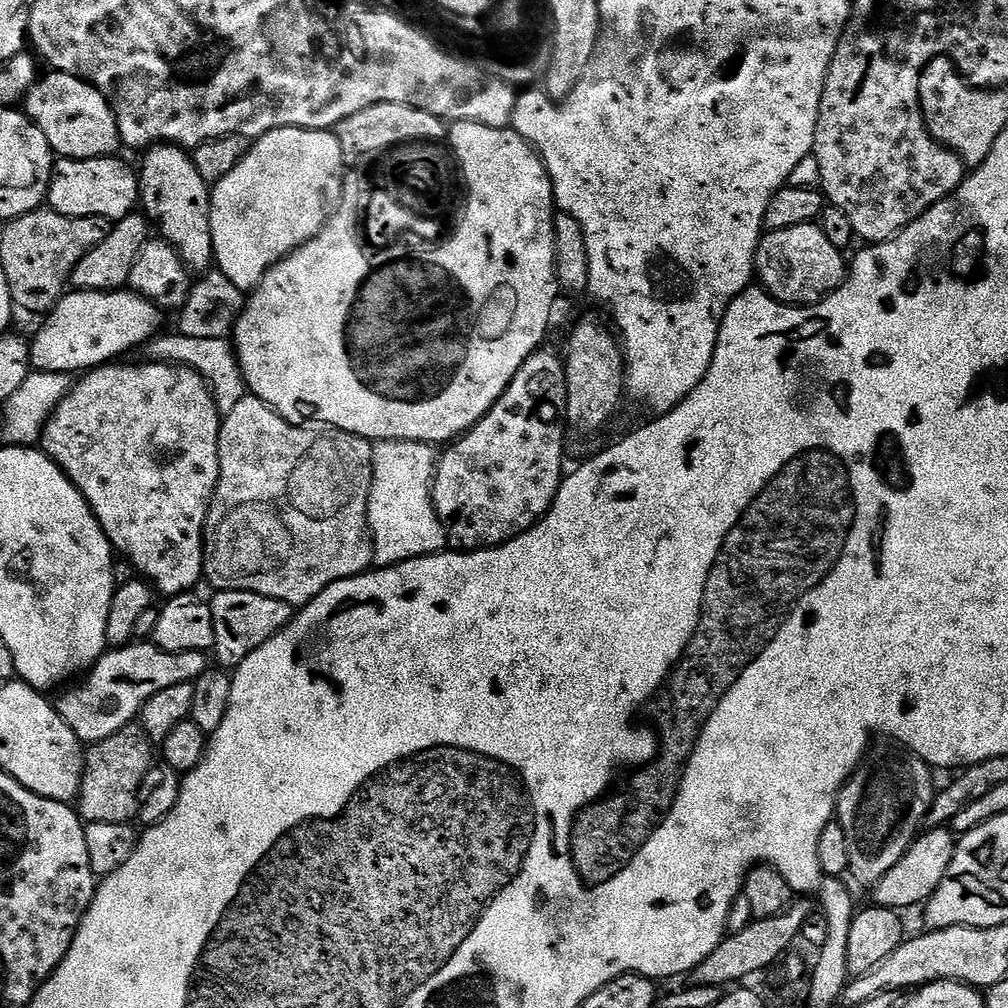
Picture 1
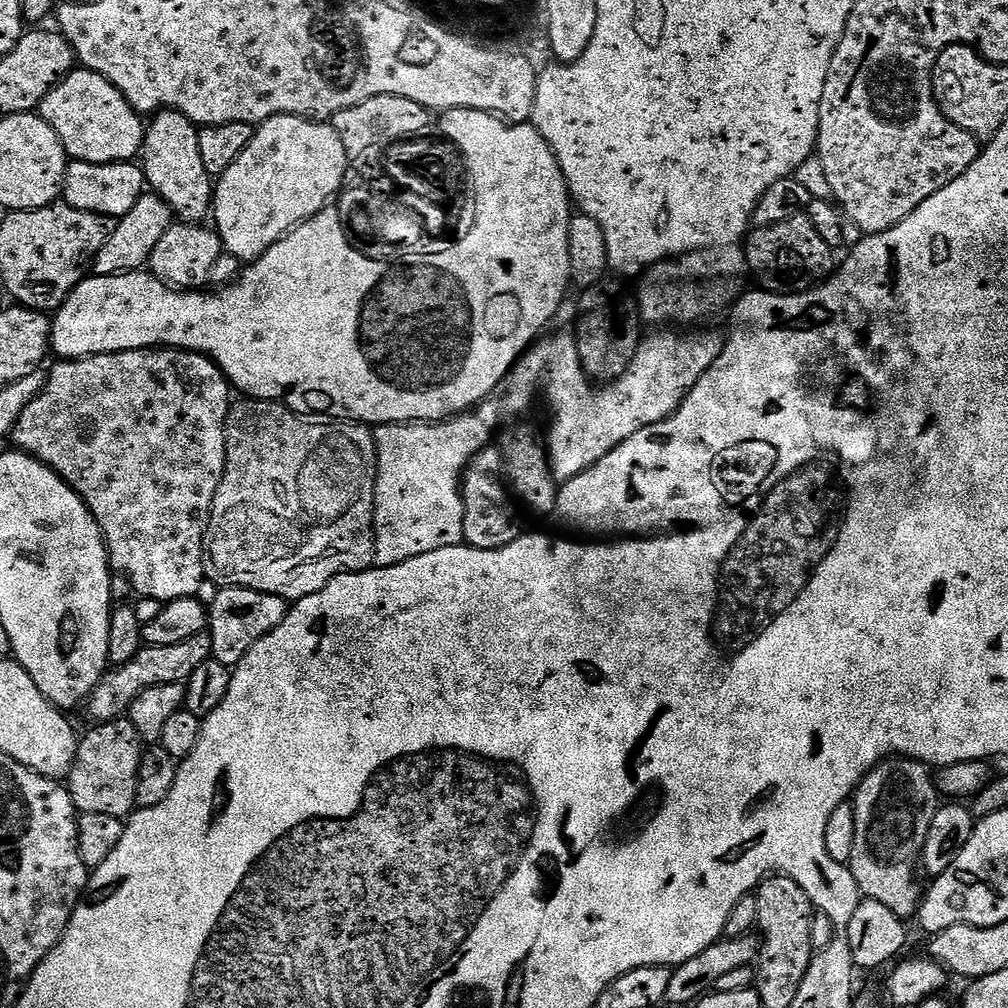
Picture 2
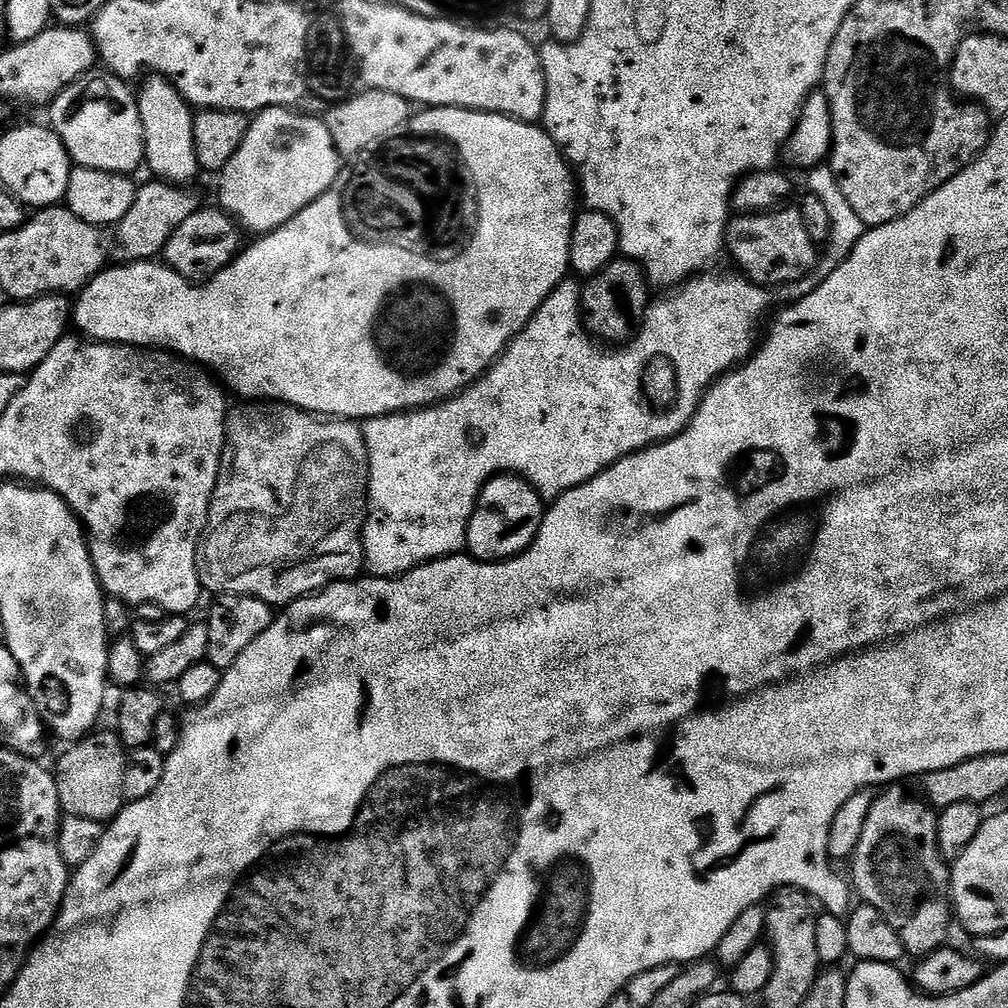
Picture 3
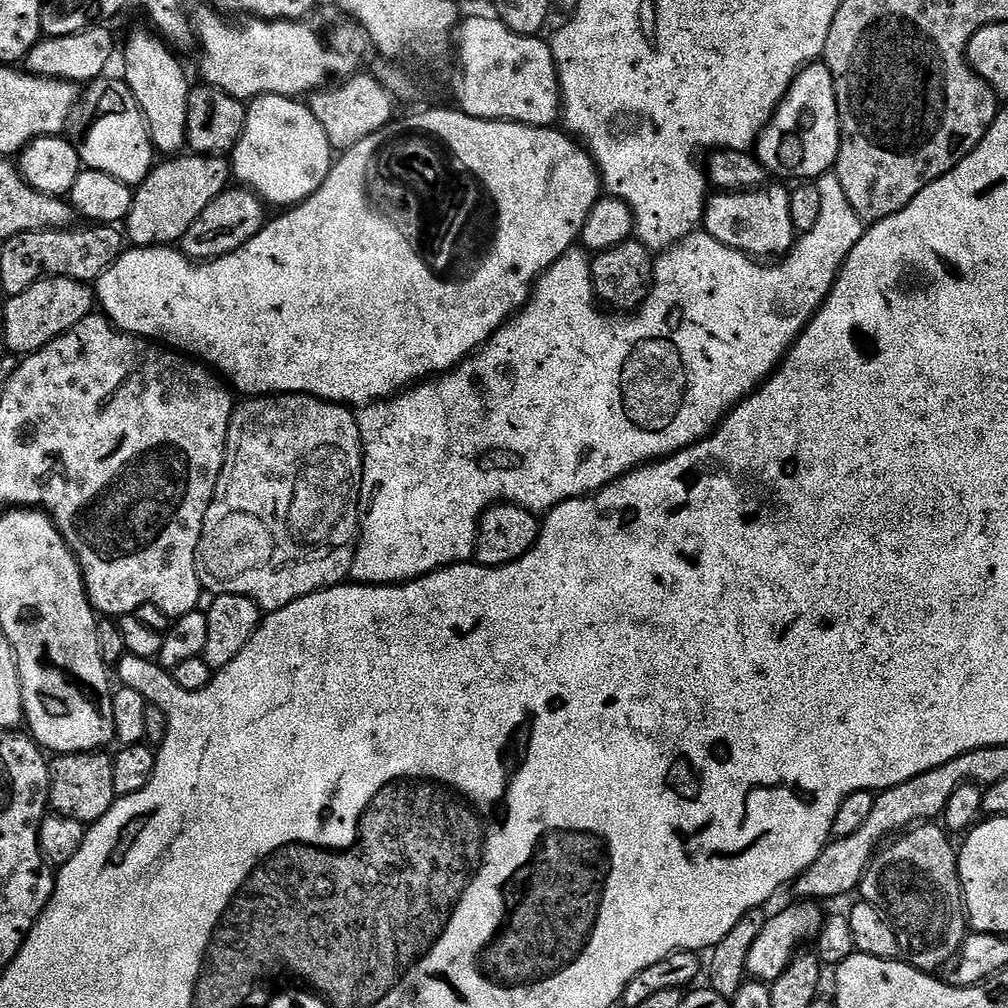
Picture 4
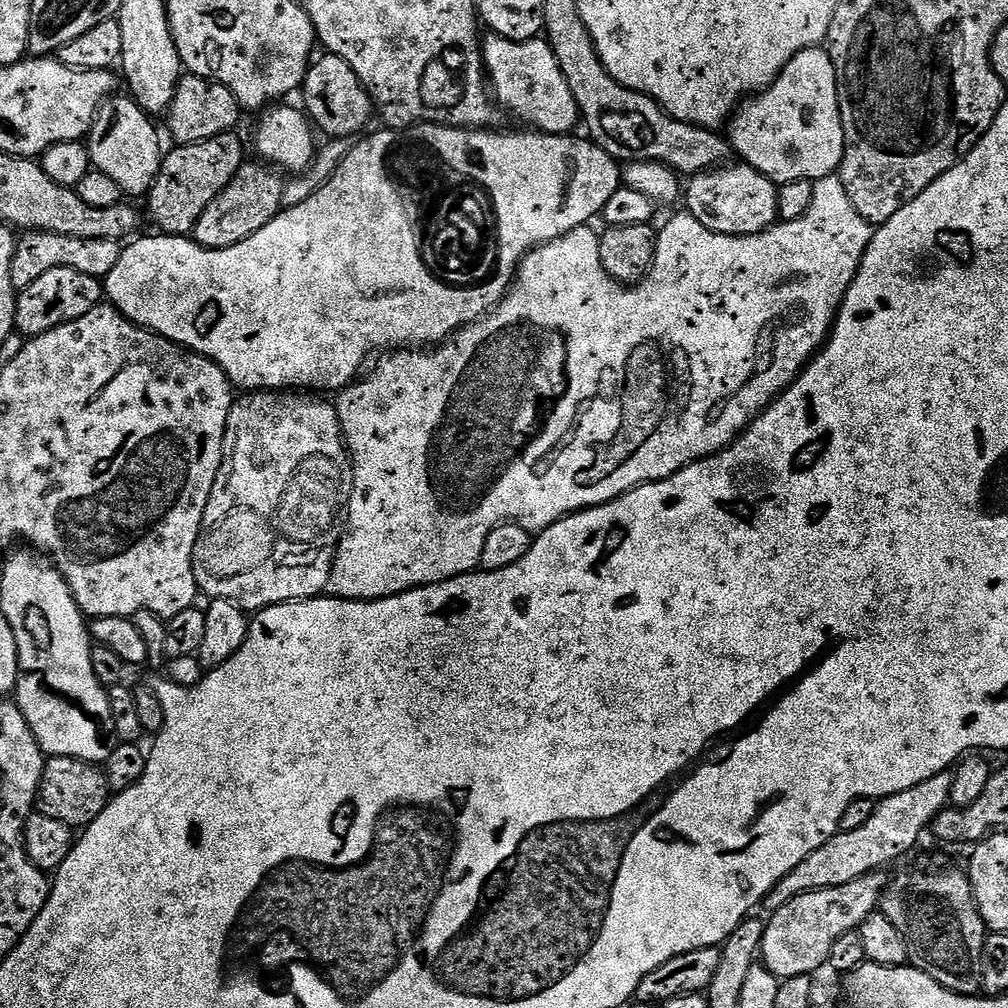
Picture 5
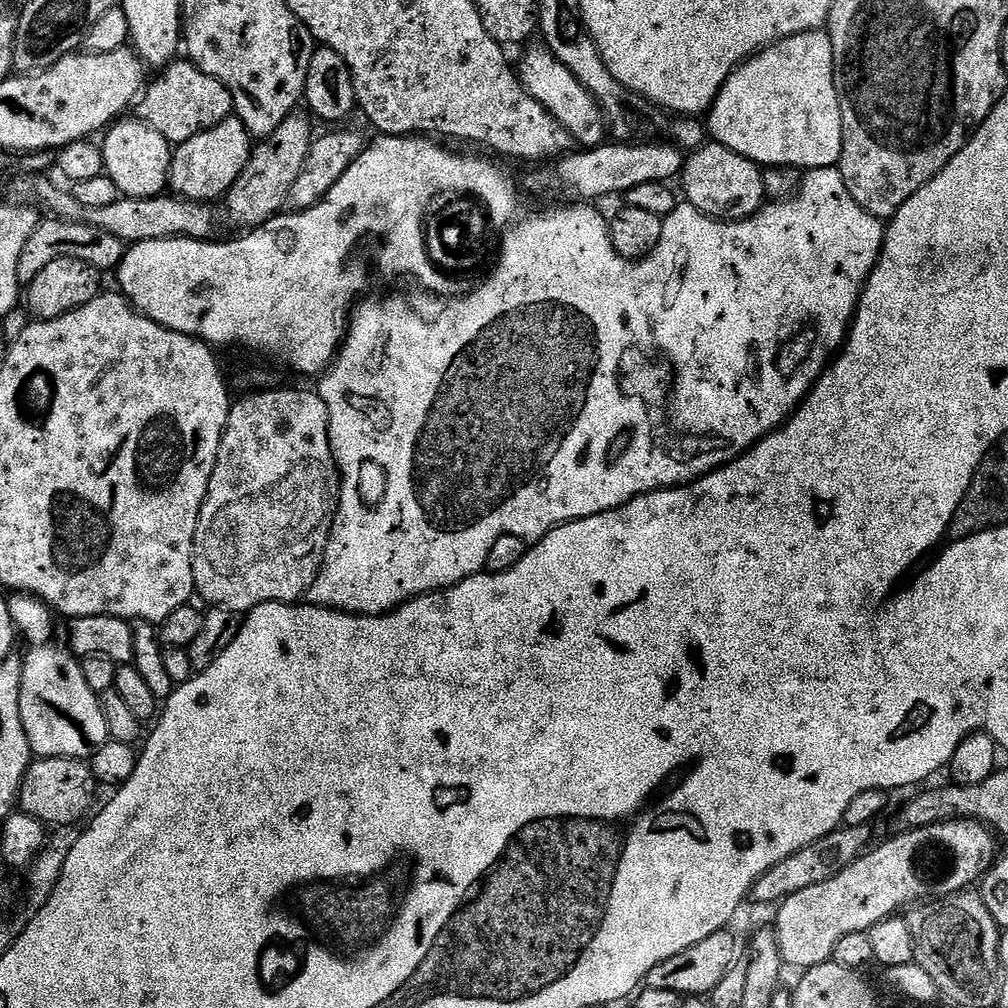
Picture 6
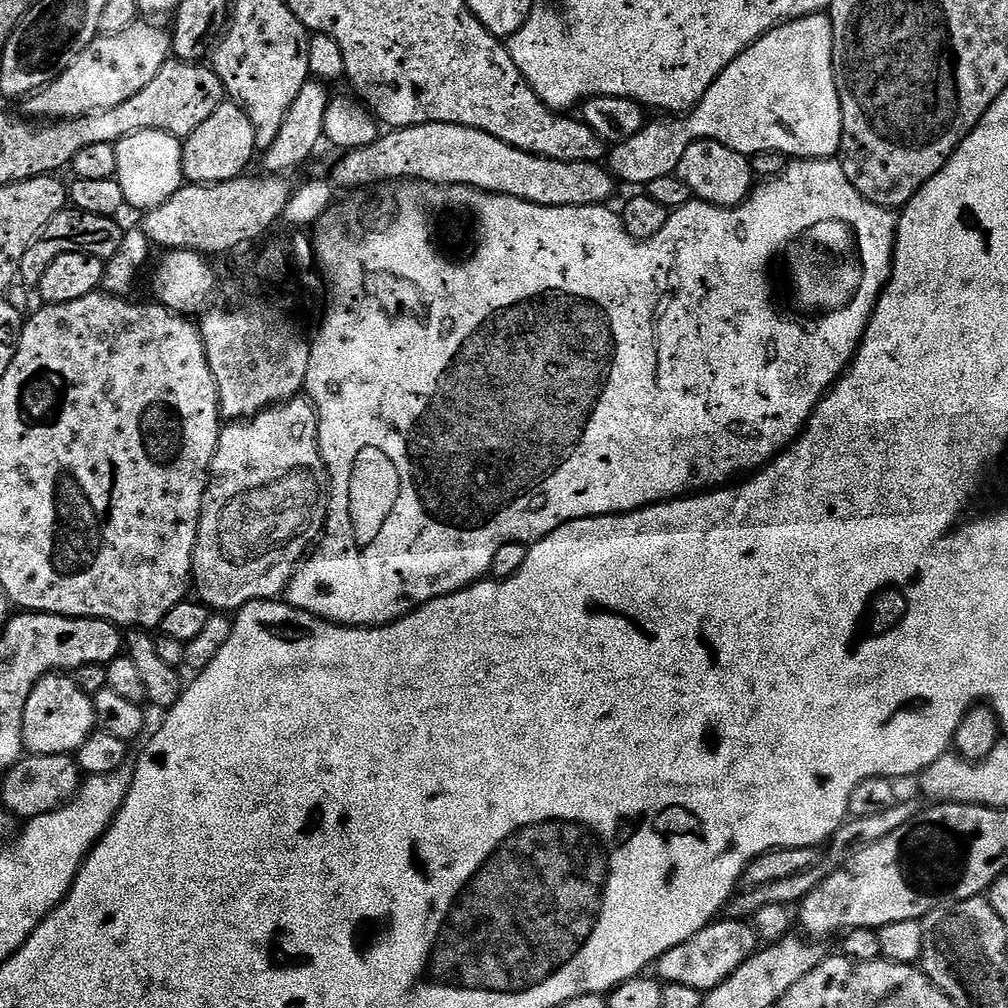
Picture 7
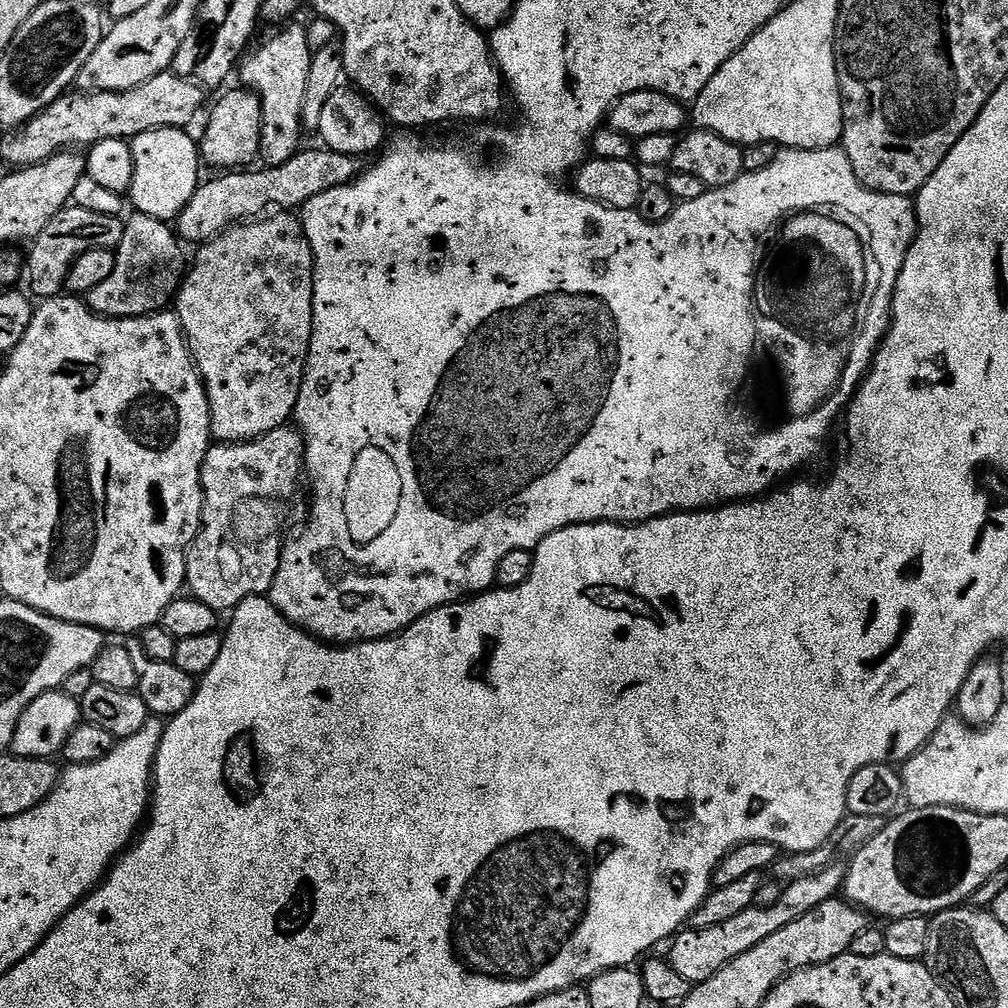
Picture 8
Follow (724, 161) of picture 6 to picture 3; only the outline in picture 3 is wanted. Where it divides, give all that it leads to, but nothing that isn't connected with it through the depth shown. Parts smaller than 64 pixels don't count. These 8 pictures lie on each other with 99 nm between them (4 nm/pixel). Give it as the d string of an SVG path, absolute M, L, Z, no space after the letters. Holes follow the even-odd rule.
M785 206L774 212L757 212L755 214L740 214L729 219L728 231L724 234L726 252L740 263L739 271L746 274L752 283L761 286L773 286L772 284L785 284L791 286L797 280L803 280L809 275L808 271L816 264L816 252L818 245L806 234L806 226L802 222L802 214L799 207Z

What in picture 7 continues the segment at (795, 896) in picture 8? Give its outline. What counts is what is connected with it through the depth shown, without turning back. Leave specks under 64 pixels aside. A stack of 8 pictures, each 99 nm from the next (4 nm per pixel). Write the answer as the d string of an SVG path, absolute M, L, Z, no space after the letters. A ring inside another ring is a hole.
M717 918L702 930L698 930L698 934L686 938L686 942L674 946L658 957L654 971L664 984L690 986L690 990L707 994L722 986L722 982L726 982L730 974L734 974L734 970L738 970L738 966L745 964L757 951L758 937L751 923Z

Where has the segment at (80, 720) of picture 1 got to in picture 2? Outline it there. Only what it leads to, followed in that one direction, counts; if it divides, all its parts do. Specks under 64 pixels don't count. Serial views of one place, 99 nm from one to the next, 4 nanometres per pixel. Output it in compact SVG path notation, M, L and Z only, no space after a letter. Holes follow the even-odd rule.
M207 634L194 638L186 638L186 642L178 642L178 646L158 646L157 648L141 647L139 654L130 662L113 667L102 679L100 685L92 691L86 701L86 709L93 716L93 721L107 722L119 720L127 713L128 707L142 694L142 690L150 690L150 686L166 686L167 684L184 684L212 655L212 643Z

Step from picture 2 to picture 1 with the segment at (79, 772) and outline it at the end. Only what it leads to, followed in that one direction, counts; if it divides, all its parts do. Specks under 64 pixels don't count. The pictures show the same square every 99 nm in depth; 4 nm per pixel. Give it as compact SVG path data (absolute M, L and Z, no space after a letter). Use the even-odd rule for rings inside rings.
M139 726L123 728L110 738L91 745L84 758L84 773L80 783L78 797L80 819L88 824L94 822L126 824L135 821L140 810L138 790L142 786L142 778L146 778L154 763L152 751L154 751L152 741Z

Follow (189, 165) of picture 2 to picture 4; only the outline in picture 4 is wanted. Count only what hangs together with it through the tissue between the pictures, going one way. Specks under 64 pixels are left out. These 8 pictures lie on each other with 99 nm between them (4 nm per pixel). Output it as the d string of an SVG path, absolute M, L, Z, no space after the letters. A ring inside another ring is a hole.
M152 32L150 34L136 34L125 44L123 41L122 56L123 52L124 73L122 73L122 79L127 84L130 94L134 94L134 102L138 102L138 106L142 110L148 133L152 139L153 149L157 153L168 152L164 154L183 153L188 142L188 93L190 83L188 84L188 76L184 73L179 58L175 56L177 53L163 39Z

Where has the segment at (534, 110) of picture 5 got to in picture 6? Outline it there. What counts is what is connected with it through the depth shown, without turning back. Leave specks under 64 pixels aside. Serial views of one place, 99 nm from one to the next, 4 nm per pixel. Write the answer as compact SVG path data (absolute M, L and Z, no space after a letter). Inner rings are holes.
M537 46L533 52L526 53L524 61L518 64L518 75L524 84L524 89L540 102L547 112L554 114L554 118L558 118L558 122L562 122L566 130L570 130L577 145L589 149L598 148L605 143L604 111L601 110L599 102L580 85L578 78L574 78L574 74L570 74L570 70L566 70L566 66L562 66L562 62L558 62L558 58L554 58L554 54L547 48Z

